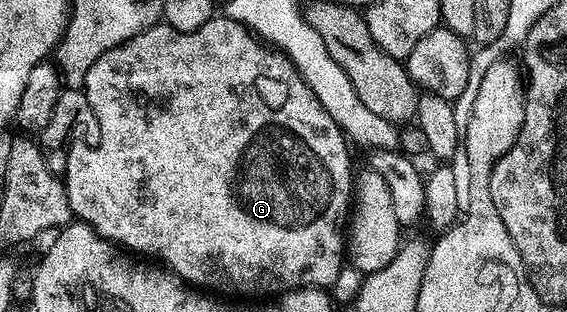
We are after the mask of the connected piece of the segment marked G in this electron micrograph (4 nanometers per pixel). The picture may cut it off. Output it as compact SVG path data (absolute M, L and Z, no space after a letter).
M225 16L210 18L208 24L204 24L204 28L200 28L196 32L176 32L165 24L155 24L148 27L144 32L132 36L124 44L120 44L116 48L104 52L104 56L100 56L100 60L96 60L96 64L92 64L92 69L88 71L84 93L90 105L90 114L92 118L98 121L98 146L71 145L66 155L64 185L68 204L71 206L71 212L77 221L86 223L86 225L91 226L102 238L108 239L109 242L115 243L119 247L133 252L135 255L149 256L151 259L165 264L175 274L179 274L189 285L195 288L201 288L206 292L221 292L226 296L238 296L234 294L266 294L262 296L277 296L285 294L288 290L333 287L335 280L337 280L344 268L344 227L347 225L348 215L352 210L351 147L348 145L346 135L343 134L342 129L336 124L336 120L332 120L332 116L328 116L328 112L320 104L320 100L316 100L312 88L308 88L308 84L300 76L300 72L294 68L292 60L286 57L281 50L259 40L245 26L241 26L236 20Z

